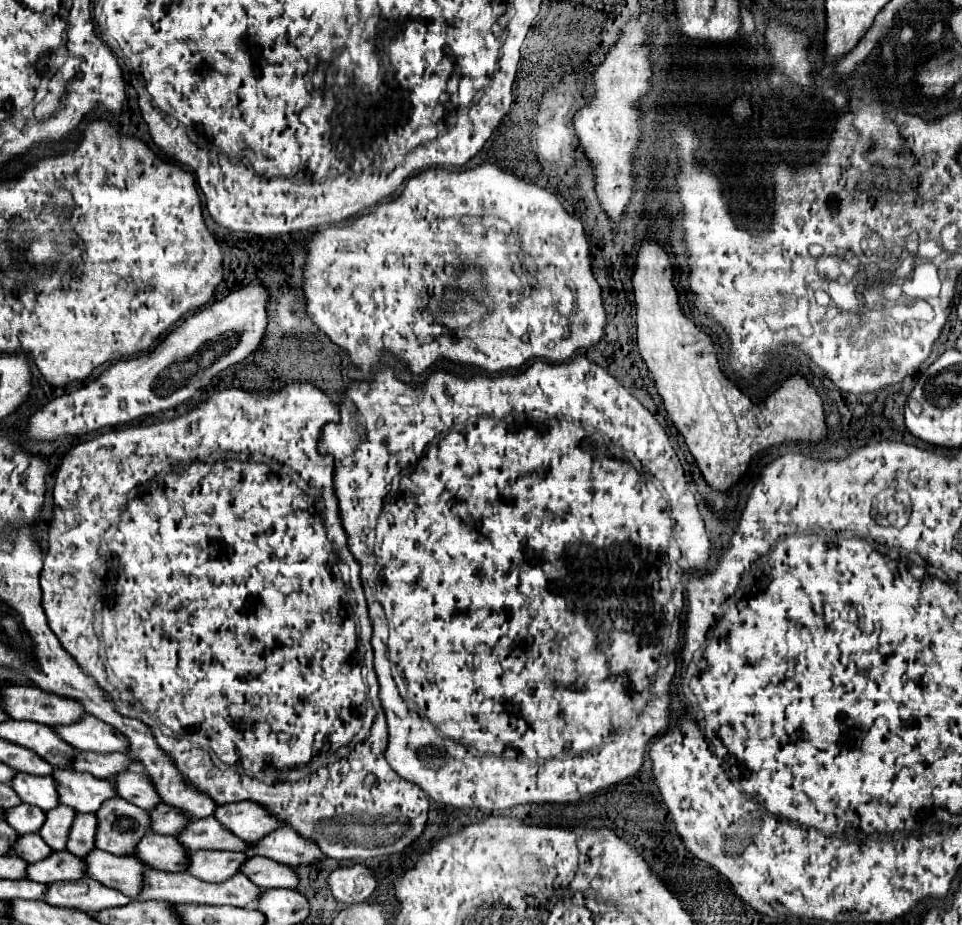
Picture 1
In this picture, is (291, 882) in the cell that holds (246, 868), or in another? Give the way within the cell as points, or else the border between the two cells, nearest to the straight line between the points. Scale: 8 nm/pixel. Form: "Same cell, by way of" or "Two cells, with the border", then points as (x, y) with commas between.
Same cell, by way of (272, 870)

